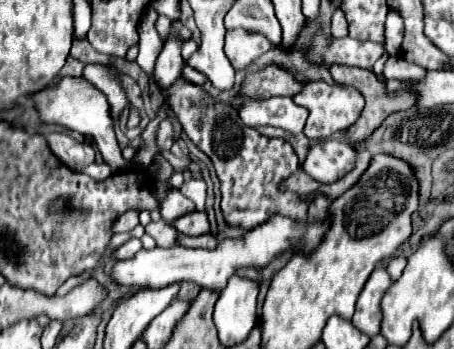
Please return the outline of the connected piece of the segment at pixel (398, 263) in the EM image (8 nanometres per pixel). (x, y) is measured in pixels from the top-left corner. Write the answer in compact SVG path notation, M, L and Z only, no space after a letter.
M393 257L393 259L389 261L389 265L387 265L387 271L389 271L389 275L391 275L393 279L397 279L397 277L403 273L405 265L407 265L407 257Z

